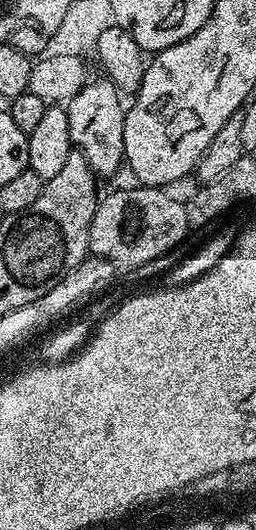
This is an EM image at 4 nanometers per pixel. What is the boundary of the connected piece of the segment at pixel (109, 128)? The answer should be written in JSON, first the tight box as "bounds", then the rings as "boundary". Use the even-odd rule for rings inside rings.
{"bounds":[65,79,126,177],"boundary":[[[91,79],[65,105],[71,145],[84,154],[95,177],[114,176],[124,164],[124,118],[126,108],[118,87],[108,79]]]}

